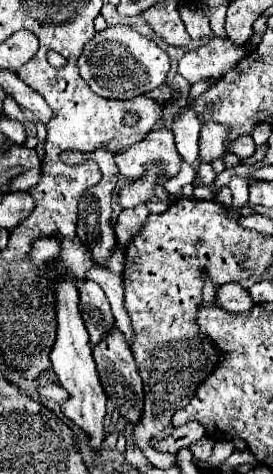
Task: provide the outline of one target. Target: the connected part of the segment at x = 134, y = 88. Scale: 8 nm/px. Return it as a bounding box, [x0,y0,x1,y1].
[78,26,170,100]

